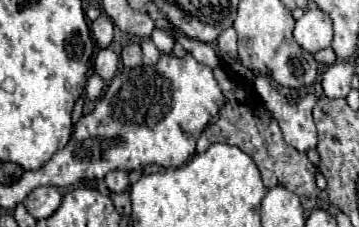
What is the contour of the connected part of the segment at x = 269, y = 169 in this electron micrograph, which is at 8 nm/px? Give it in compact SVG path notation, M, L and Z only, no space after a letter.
M215 68L215 78L223 90L223 94L227 96L227 104L221 108L219 120L211 126L207 126L197 142L197 152L205 152L211 144L221 142L221 144L231 144L241 148L247 156L253 158L253 162L257 164L263 184L267 188L281 184L287 190L291 190L293 194L297 194L301 198L303 208L311 210L315 206L317 200L317 186L315 186L315 168L309 162L305 152L297 152L295 148L289 148L283 142L281 130L277 126L277 120L271 116L269 110L265 110L265 106L261 104L261 98L257 96L255 90L243 88L239 84L237 78L229 76L229 72L225 72L225 68Z

